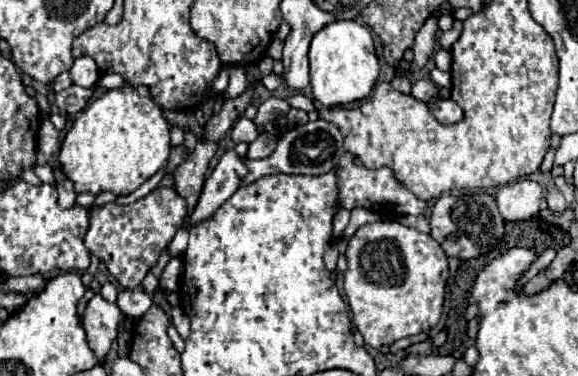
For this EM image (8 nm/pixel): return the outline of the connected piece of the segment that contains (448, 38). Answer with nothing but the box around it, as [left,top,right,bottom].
[439,20,463,50]

